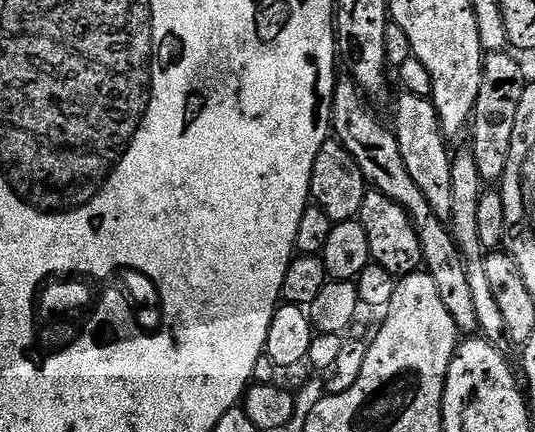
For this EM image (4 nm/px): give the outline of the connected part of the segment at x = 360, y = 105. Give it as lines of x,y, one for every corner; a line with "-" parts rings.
344,75
337,80
332,96
332,129
335,140
341,141
346,151
354,155
354,163
362,167
365,181
375,192
386,195
386,199
394,199
394,203
398,203
408,212
414,223
414,231
418,231
418,243
422,243
423,268
434,279
438,295
442,295
442,303
446,311
450,311
450,319
454,319
457,334
475,334
480,325
464,256
460,253
449,226
432,213
430,203
426,203
426,195
422,195
418,183
410,179
410,171
406,171
406,163
402,159
395,133
385,122
383,125
376,118
375,111
368,104
369,98
356,86
351,76

